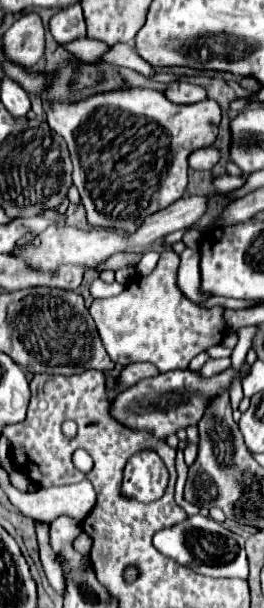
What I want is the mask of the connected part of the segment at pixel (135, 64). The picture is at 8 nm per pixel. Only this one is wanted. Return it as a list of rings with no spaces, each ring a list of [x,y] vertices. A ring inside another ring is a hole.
[[[117,44],[117,46],[113,46],[113,48],[103,56],[103,60],[109,62],[109,64],[115,64],[115,66],[131,68],[131,70],[147,76],[147,78],[151,78],[151,76],[157,74],[155,68],[153,68],[149,62],[145,62],[135,50],[129,48],[129,44]]]

